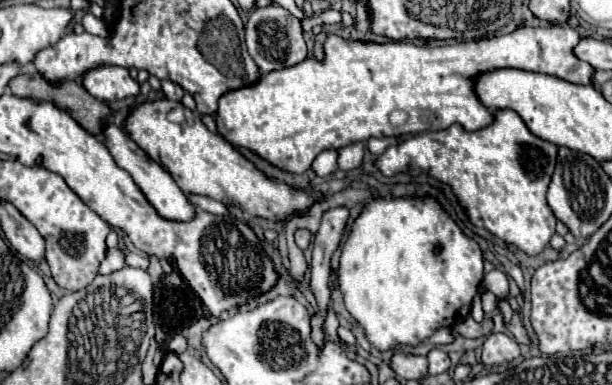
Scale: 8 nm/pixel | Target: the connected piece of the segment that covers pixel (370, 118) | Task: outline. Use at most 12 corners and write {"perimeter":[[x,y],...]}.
{"perimeter":[[570,26],[348,42],[220,98],[288,172],[326,148],[494,122],[476,78],[590,84]]}

